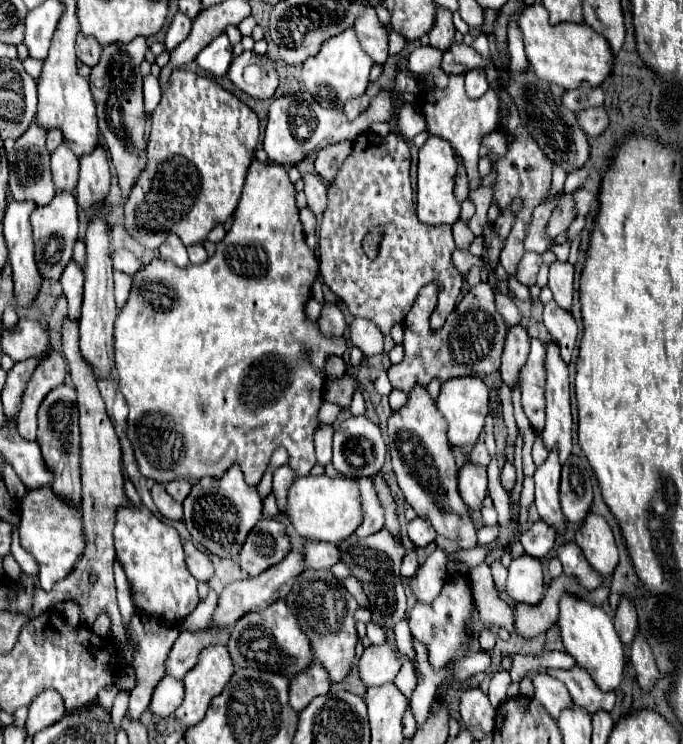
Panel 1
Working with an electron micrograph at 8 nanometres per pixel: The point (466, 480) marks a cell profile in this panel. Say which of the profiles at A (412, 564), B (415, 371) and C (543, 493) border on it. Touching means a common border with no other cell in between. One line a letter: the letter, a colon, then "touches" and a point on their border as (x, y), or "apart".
A: apart
B: apart
C: apart

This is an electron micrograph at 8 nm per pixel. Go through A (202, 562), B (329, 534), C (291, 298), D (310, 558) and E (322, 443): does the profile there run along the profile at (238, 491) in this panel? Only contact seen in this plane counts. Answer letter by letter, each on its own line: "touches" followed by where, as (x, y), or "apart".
A: touches (199, 546)
B: apart
C: touches (225, 471)
D: apart
E: apart

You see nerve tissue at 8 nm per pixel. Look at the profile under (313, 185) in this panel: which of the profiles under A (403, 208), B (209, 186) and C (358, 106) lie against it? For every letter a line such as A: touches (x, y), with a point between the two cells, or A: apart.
A: touches (326, 201)
B: apart
C: apart

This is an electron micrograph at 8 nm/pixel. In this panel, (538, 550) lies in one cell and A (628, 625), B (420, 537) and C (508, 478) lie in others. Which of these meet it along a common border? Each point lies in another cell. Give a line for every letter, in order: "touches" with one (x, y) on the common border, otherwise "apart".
A: apart
B: apart
C: apart

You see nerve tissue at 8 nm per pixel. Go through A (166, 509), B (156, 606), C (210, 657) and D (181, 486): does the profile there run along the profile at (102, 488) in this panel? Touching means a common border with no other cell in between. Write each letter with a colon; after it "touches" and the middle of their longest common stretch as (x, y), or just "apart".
A: apart
B: touches (115, 512)
C: apart
D: apart

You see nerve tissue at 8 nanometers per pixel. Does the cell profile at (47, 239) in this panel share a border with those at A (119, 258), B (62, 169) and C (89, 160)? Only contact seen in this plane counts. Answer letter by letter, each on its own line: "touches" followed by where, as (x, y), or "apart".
A: apart
B: touches (66, 191)
C: touches (76, 202)

